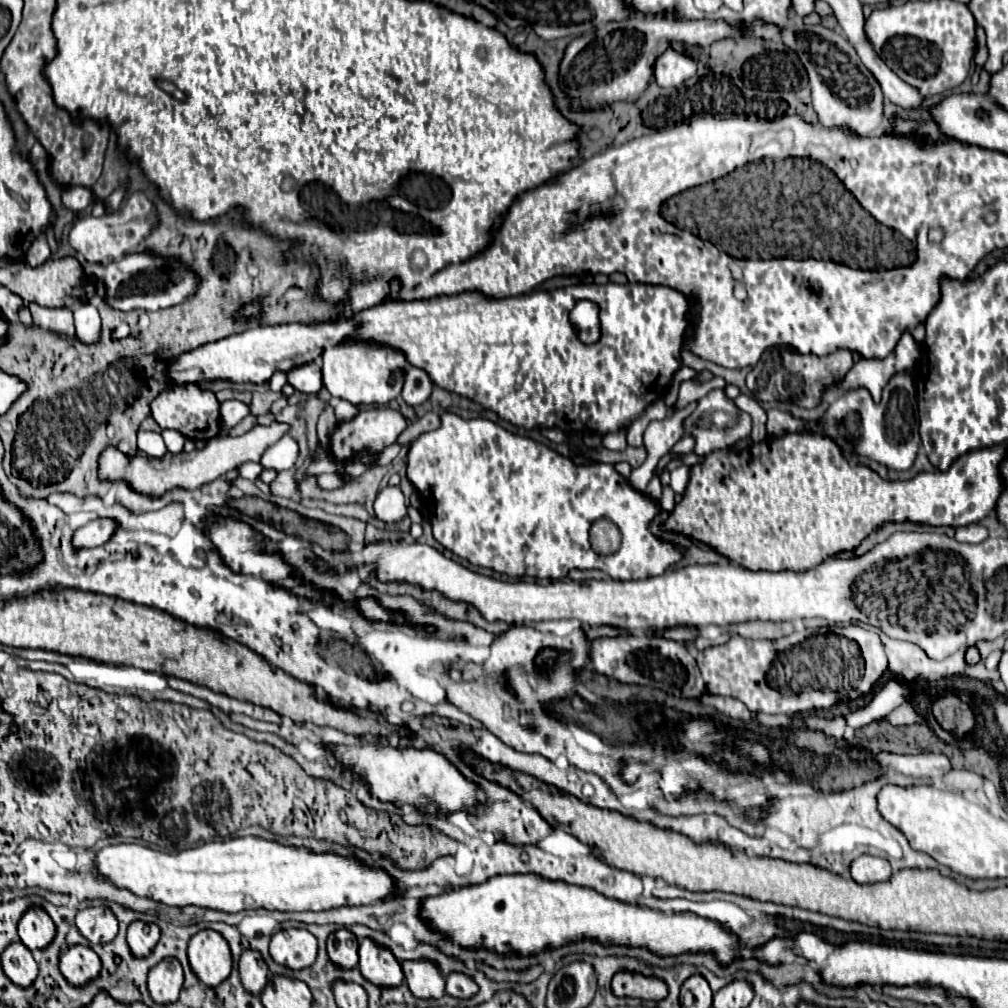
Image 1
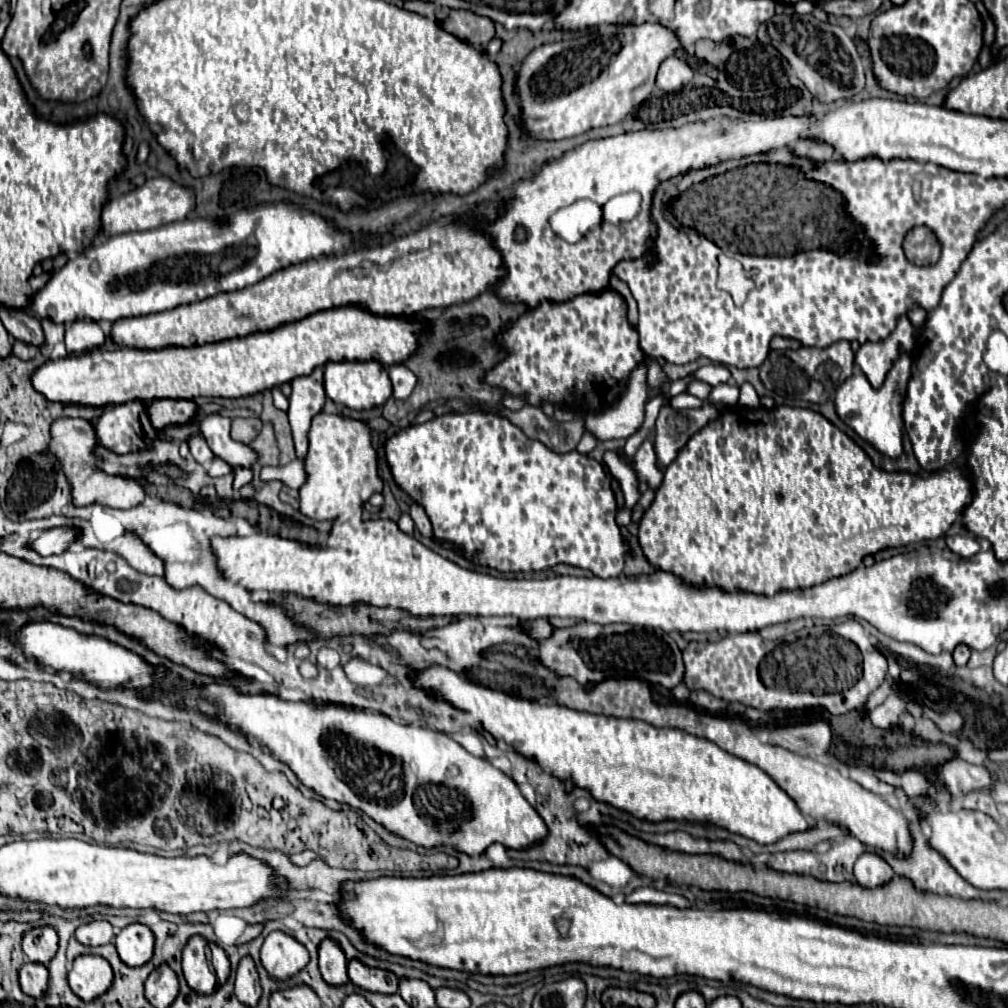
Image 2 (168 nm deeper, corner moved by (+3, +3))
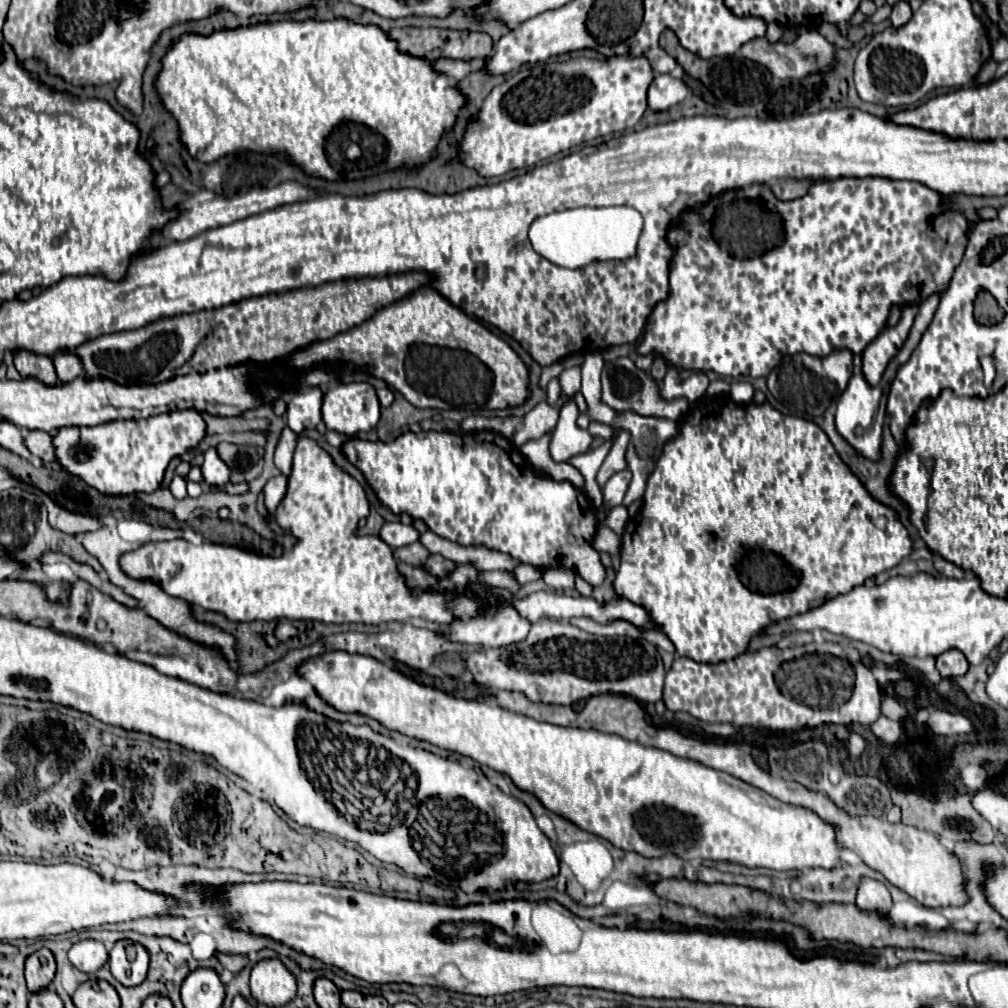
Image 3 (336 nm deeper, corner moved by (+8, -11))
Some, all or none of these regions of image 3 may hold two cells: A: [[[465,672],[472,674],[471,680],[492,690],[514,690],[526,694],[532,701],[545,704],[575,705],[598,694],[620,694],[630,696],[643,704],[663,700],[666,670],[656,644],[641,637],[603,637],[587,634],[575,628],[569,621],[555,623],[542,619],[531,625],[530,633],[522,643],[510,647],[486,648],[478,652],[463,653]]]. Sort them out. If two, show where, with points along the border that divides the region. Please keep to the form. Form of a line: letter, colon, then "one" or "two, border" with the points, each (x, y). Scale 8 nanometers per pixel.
A: one

